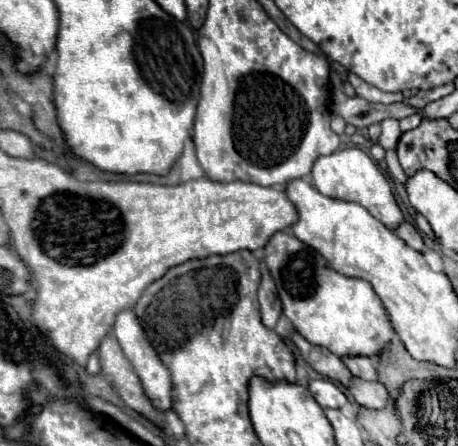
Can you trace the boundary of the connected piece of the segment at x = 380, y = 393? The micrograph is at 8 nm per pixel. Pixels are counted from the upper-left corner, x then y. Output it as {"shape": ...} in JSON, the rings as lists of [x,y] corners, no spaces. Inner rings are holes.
{"shape":[[[352,378],[348,392],[356,398],[360,406],[366,406],[366,408],[382,408],[388,400],[388,392],[380,382],[366,382],[360,378]]]}

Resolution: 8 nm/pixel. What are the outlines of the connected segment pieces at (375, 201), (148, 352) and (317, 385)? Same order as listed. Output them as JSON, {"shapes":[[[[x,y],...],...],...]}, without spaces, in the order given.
{"shapes":[[[[342,148],[328,156],[320,156],[314,162],[310,176],[312,176],[312,182],[318,188],[318,192],[322,192],[324,196],[330,196],[330,198],[340,198],[340,200],[348,200],[348,202],[356,202],[356,204],[364,206],[386,228],[396,228],[404,220],[384,174],[374,164],[374,160],[360,148]]],[[[124,310],[116,316],[116,324],[112,328],[114,336],[118,338],[122,350],[124,350],[124,356],[128,358],[128,362],[132,364],[136,376],[140,378],[142,382],[142,388],[144,388],[144,394],[148,396],[148,400],[152,402],[152,406],[158,410],[158,412],[166,412],[170,408],[170,390],[172,390],[172,382],[170,382],[170,372],[168,368],[162,364],[162,360],[158,358],[156,350],[150,346],[146,334],[144,334],[144,328],[140,324],[140,320],[134,316],[132,310]]],[[[310,380],[308,390],[312,392],[312,396],[316,398],[316,402],[326,410],[326,408],[342,408],[348,400],[344,396],[344,392],[332,384],[330,380]]]]}

